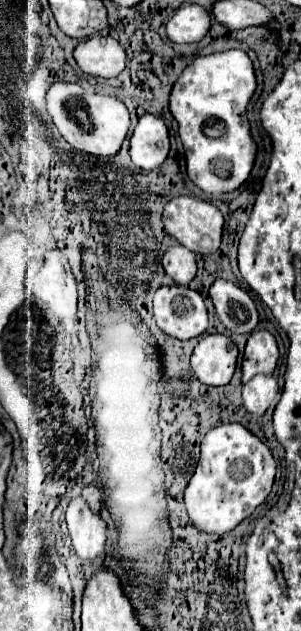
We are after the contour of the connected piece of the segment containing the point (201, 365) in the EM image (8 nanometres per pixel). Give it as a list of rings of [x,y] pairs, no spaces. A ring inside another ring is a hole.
[[[206,335],[192,353],[192,369],[200,383],[220,387],[228,385],[236,369],[238,347],[226,335]]]

